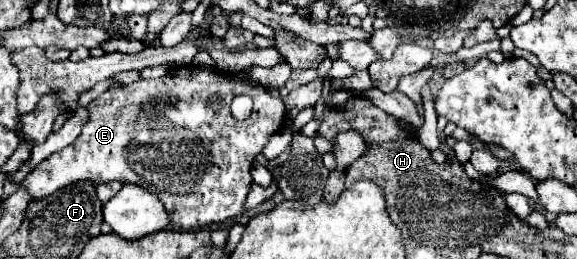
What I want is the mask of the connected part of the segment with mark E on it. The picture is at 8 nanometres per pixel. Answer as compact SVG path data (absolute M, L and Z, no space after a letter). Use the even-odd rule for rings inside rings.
M182 66L182 68L174 68L170 72L166 72L164 76L156 78L156 80L138 80L138 82L132 82L132 84L126 84L126 86L112 86L108 88L100 98L92 100L90 108L92 114L88 118L88 122L84 124L84 130L80 132L80 138L76 138L76 142L72 142L72 146L66 146L64 150L58 150L56 154L50 154L44 162L40 162L40 166L36 166L36 170L30 170L28 172L28 178L24 178L24 188L28 190L30 194L30 200L42 200L46 196L50 196L52 192L64 188L64 186L70 186L70 184L76 184L76 182L112 182L112 180L118 180L118 182L130 182L130 184L136 184L152 194L156 194L168 214L172 216L172 224L180 230L196 230L196 228L204 228L204 226L210 226L210 224L222 224L230 218L236 218L242 214L242 208L244 208L244 202L246 202L246 196L250 192L250 186L252 186L252 178L250 178L250 168L254 164L254 158L256 154L262 152L262 148L268 144L270 136L274 132L278 132L278 128L282 128L284 124L284 118L286 118L286 112L284 112L284 104L280 98L274 98L268 94L268 90L256 82L242 82L242 80L236 80L234 76L224 76L222 72L218 70L208 70L208 68L198 68L198 66ZM238 94L246 94L254 100L254 112L250 118L246 120L238 120L232 116L230 112L230 104L232 104L232 98L238 96Z

